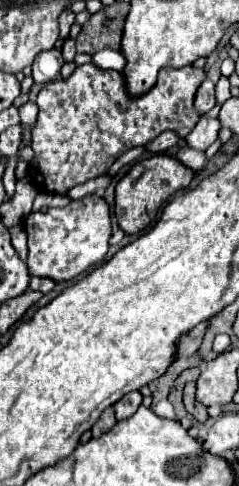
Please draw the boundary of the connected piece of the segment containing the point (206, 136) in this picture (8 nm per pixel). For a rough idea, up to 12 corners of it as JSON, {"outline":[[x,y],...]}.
{"outline":[[202,117],[186,137],[204,153],[218,139],[218,119]]}

